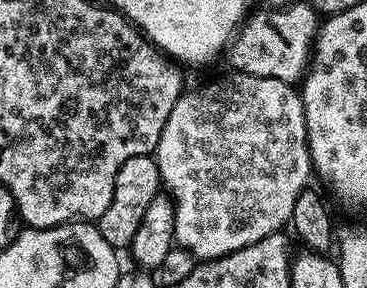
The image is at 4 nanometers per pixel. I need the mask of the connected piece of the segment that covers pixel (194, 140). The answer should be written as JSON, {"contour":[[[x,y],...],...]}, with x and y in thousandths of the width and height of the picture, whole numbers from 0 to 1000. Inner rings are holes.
{"contour":[[[635,257],[627,267],[627,278],[591,278],[583,292],[559,292],[550,306],[531,309],[529,319],[496,316],[477,368],[466,368],[466,399],[455,406],[455,438],[444,438],[444,451],[433,465],[422,531],[447,663],[471,698],[477,729],[471,826],[480,858],[501,861],[507,875],[526,885],[529,906],[537,910],[608,896],[640,868],[662,868],[662,854],[684,854],[695,840],[728,826],[741,806],[768,802],[796,767],[804,688],[815,688],[820,663],[845,635],[853,597],[853,556],[842,542],[842,497],[837,493],[837,424],[826,396],[817,316],[796,292],[760,285],[760,271],[706,271],[665,257]]]}

